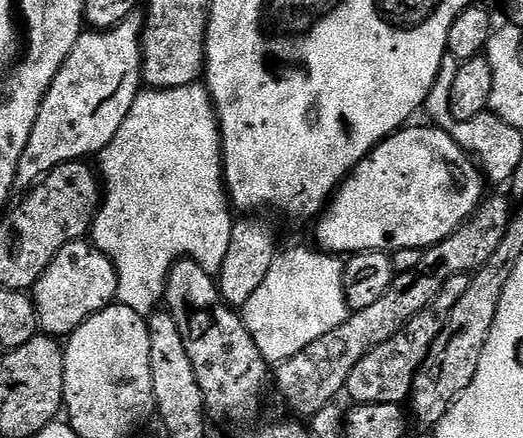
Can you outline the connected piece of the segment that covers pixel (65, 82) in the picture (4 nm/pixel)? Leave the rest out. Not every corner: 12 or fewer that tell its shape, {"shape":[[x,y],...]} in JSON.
{"shape":[[143,26],[81,33],[18,187],[100,155],[143,89]]}

